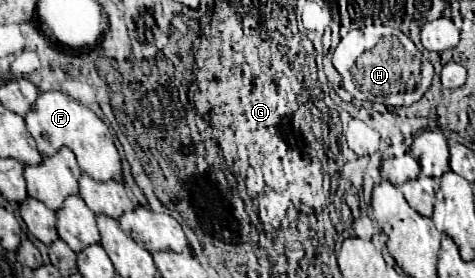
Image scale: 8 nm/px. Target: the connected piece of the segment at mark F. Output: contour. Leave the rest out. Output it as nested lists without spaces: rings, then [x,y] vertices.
[[[43,91],[31,105],[29,113],[25,115],[25,125],[31,137],[37,143],[41,155],[53,155],[61,145],[69,147],[83,173],[93,177],[95,181],[109,181],[121,177],[121,159],[117,147],[113,143],[109,127],[83,103],[71,99],[61,91]]]

